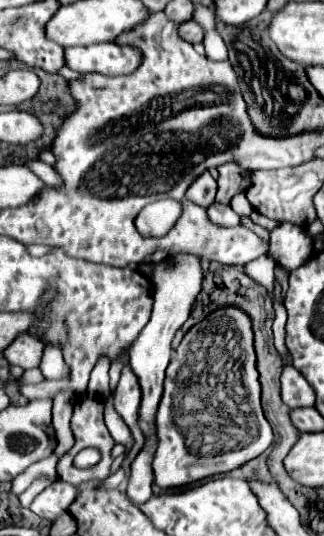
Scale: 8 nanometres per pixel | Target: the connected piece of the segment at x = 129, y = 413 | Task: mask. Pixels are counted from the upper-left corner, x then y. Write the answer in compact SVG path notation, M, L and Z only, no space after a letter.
M126 364L122 368L122 376L120 376L116 392L114 392L114 408L118 410L118 414L122 416L122 420L126 422L126 426L130 428L132 432L132 438L134 438L134 446L132 450L128 452L128 456L124 458L122 462L122 468L126 470L126 476L128 476L128 468L136 456L136 452L140 452L140 448L144 446L144 434L138 426L138 412L140 412L140 396L142 396L142 390L140 390L140 384L138 384L138 378L136 374L132 372L130 364Z

